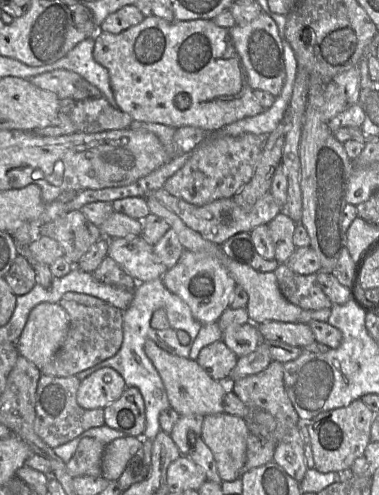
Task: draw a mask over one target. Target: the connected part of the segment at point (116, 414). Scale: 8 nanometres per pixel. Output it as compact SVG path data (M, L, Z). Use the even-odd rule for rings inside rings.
M126 387L122 395L104 409L105 425L124 433L126 436L142 438L145 427L145 405L142 395L137 387Z

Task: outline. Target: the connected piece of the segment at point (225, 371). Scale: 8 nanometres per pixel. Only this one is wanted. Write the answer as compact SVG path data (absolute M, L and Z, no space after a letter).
M221 339L203 347L196 361L212 379L228 384L230 373L237 359L236 354Z

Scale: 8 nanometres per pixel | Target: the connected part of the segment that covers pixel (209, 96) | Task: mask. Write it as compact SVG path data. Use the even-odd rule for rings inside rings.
M156 16L145 17L139 24L132 26L118 34L98 30L93 39L93 58L109 72L110 84L117 103L117 108L129 114L134 121L158 123L173 127L175 129L184 126L192 126L203 129L208 133L216 133L226 125L232 124L247 117L256 116L265 111L265 108L255 98L253 93L254 90L248 83L245 70L232 42L229 29L217 26L213 20L196 19L170 22Z

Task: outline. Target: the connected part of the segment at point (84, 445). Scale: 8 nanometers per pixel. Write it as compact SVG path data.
M94 438L81 439L75 453L66 463L68 474L72 478L78 476L101 476L101 464L105 446L106 444Z

